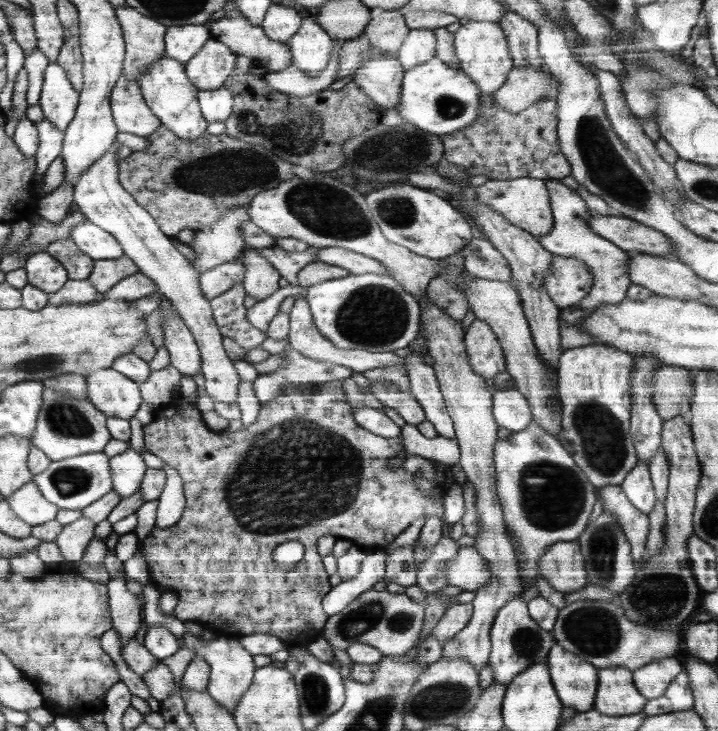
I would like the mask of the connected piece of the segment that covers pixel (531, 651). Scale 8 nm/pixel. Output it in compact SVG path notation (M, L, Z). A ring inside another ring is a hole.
M521 593L512 597L510 602L499 610L490 631L491 653L487 665L493 668L493 682L504 686L510 685L516 676L530 666L546 659L551 646L555 644L554 635L540 628L531 617L530 608L526 606L527 602L522 599Z

